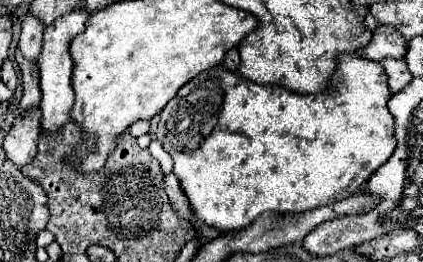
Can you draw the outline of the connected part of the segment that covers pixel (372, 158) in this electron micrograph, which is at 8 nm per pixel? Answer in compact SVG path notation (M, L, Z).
M345 53L345 55L339 55L339 61L337 61L337 67L335 69L343 69L341 71L335 71L335 75L331 77L331 83L325 91L321 93L295 93L295 91L289 91L281 85L259 85L259 83L253 83L249 79L245 79L243 75L235 73L235 71L229 71L225 69L223 65L217 65L217 67L211 67L209 71L203 71L201 75L197 75L197 79L191 79L189 83L185 83L177 97L167 103L161 111L161 119L159 119L159 127L157 127L157 139L163 143L163 147L171 153L173 161L175 161L175 175L179 177L181 181L181 187L195 211L195 215L219 229L221 233L227 233L227 231L235 231L239 227L247 227L249 223L253 223L255 217L259 217L261 213L265 211L275 211L275 213L305 213L305 211L311 211L311 209L317 209L321 205L329 205L329 203L337 203L339 199L347 199L349 195L357 193L367 181L369 177L393 155L395 151L395 135L393 135L393 125L395 125L395 119L393 115L389 113L387 109L387 101L391 97L391 91L389 91L389 85L387 85L387 75L385 75L385 69L381 67L381 63L373 63L369 59L361 59L353 53Z

